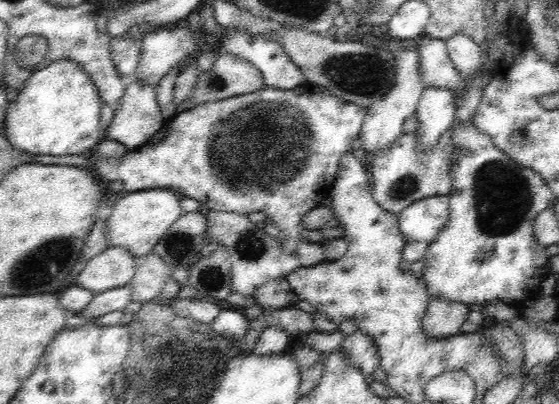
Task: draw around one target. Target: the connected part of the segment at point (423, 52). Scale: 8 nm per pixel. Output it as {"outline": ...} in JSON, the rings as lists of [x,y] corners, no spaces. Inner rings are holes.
{"outline":[[[421,37],[421,43],[415,45],[415,48],[419,54],[419,73],[423,86],[445,88],[449,91],[466,87],[468,82],[463,81],[450,60],[446,40]]]}

